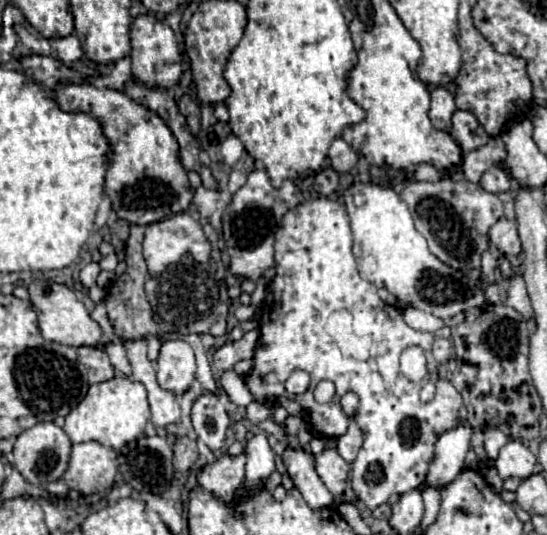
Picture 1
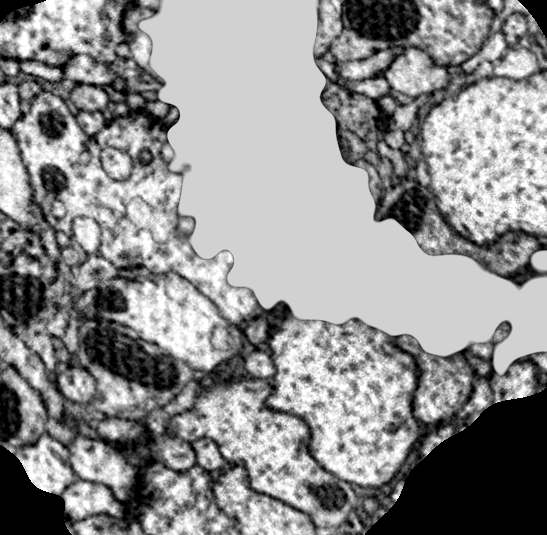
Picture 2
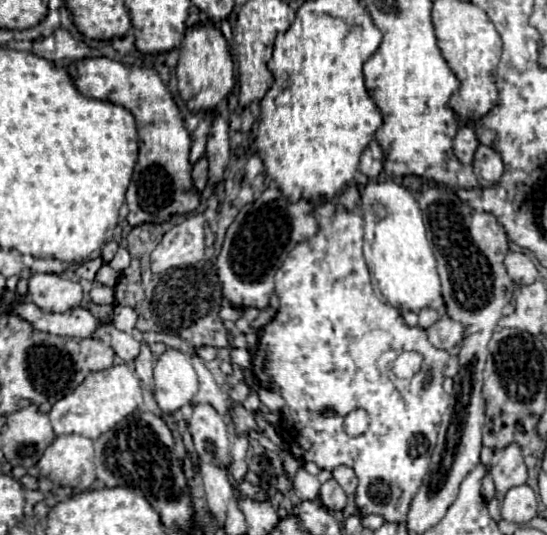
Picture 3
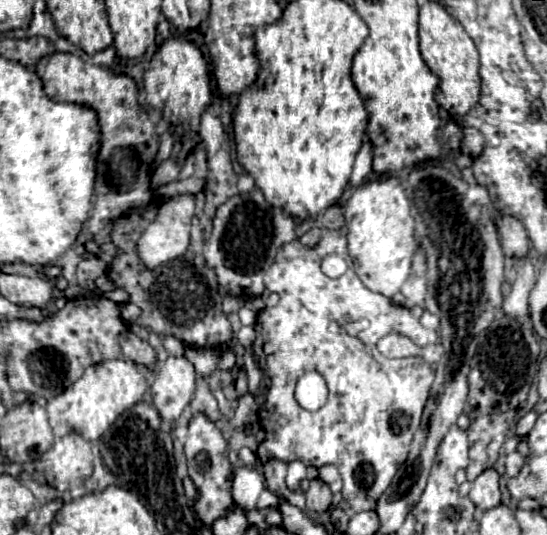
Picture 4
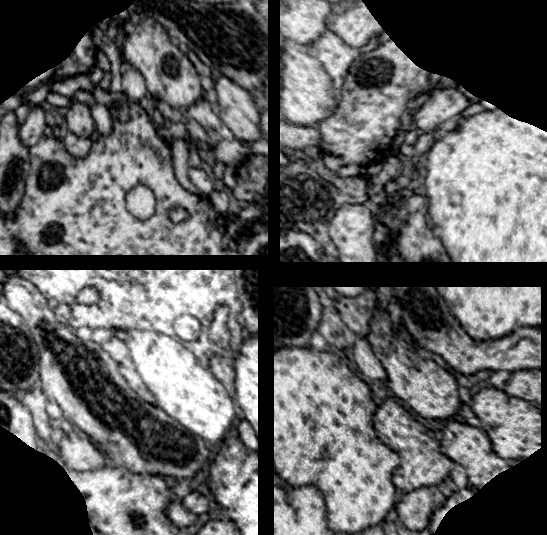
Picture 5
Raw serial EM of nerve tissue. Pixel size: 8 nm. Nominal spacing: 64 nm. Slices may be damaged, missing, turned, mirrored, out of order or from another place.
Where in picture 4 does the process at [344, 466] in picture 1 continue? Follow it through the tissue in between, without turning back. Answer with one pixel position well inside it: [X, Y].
[320, 500]

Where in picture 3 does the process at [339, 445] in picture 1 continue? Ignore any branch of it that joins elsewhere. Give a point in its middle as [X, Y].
[347, 478]

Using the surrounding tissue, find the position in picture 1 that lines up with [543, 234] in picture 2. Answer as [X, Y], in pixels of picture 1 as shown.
[35, 91]

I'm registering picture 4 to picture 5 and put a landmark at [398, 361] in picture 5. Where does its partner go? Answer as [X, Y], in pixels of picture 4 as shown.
[182, 125]

